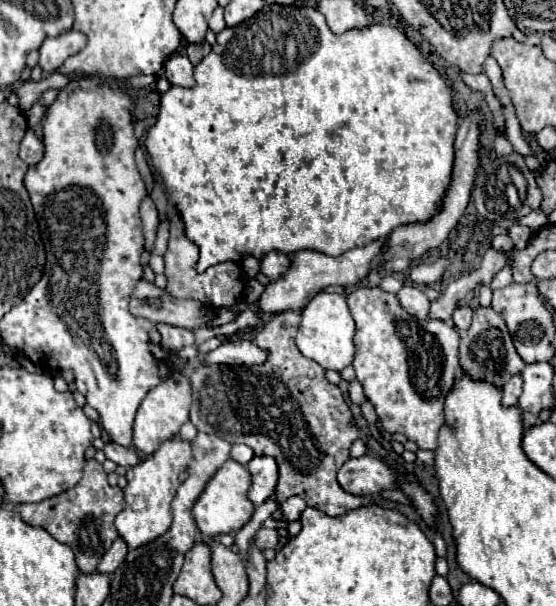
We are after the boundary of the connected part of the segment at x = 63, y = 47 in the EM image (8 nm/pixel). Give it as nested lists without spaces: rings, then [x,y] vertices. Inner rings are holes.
[[[67,31],[59,37],[49,37],[43,41],[43,45],[39,47],[39,65],[45,73],[53,73],[57,71],[63,61],[75,53],[79,53],[85,47],[87,39],[83,33],[79,31]]]

